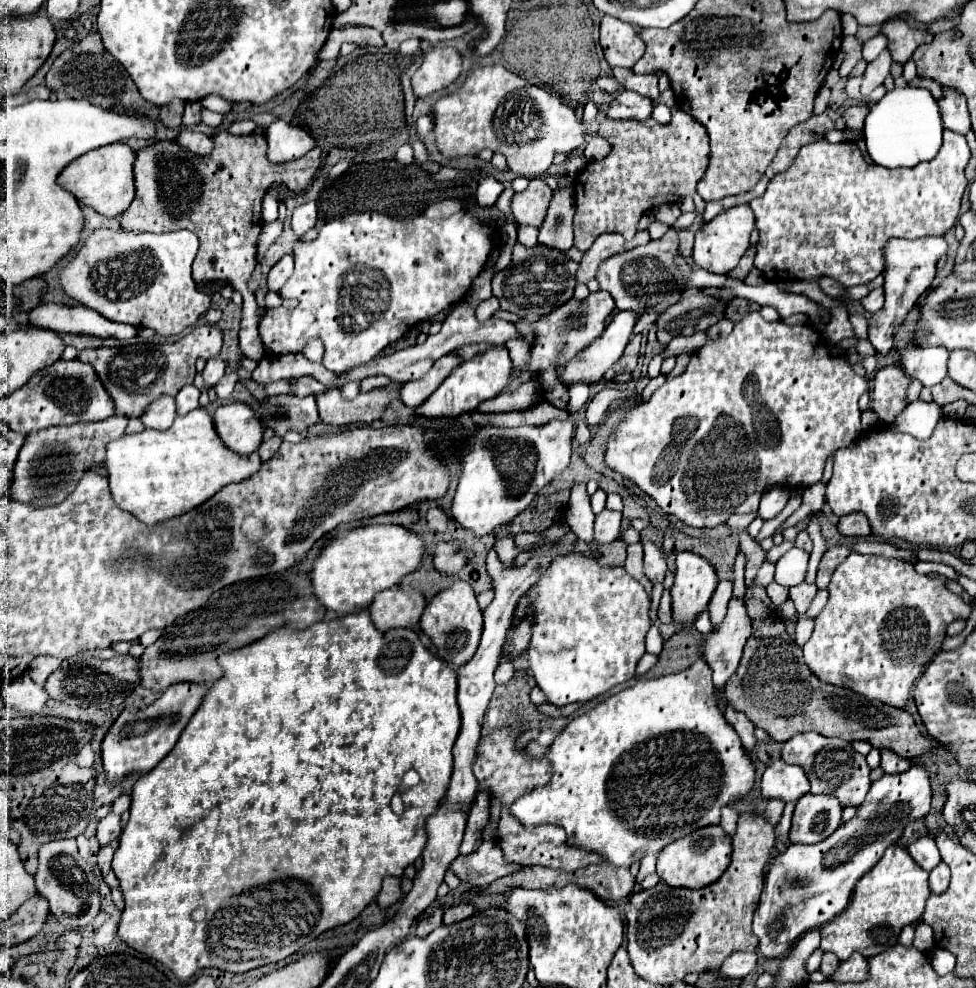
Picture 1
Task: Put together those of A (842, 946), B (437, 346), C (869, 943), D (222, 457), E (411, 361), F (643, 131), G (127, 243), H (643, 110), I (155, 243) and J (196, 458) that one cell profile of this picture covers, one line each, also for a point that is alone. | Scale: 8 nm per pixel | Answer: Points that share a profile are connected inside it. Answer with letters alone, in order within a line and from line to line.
A C
B E
D J
F
G I
H

